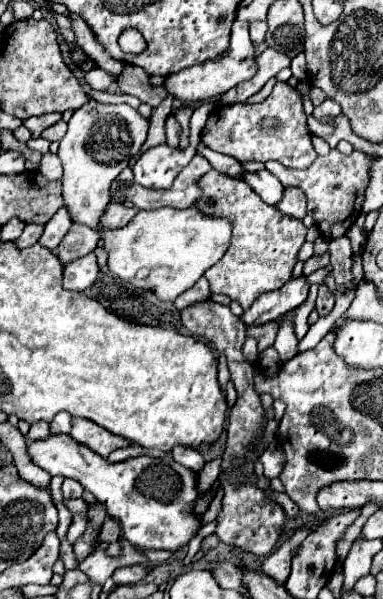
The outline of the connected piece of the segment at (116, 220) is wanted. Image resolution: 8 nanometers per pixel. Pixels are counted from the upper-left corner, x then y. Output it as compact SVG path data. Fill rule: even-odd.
M111 202L109 206L107 206L107 210L103 212L103 216L99 218L99 222L101 222L101 226L103 228L121 228L121 226L125 226L125 224L129 224L129 220L133 218L137 214L137 208L133 206L133 208L125 208L123 204L117 204L117 202Z

